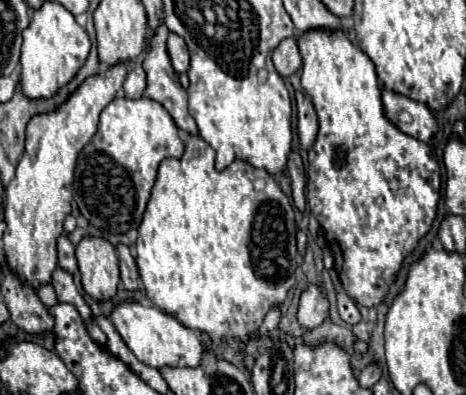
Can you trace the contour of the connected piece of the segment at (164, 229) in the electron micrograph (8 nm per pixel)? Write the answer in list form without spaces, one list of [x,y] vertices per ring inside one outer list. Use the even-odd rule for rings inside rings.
[[[189,134],[185,138],[185,152],[183,152],[181,158],[165,158],[159,164],[157,180],[153,184],[147,208],[143,212],[135,246],[137,246],[137,266],[139,266],[139,274],[141,274],[147,298],[157,308],[165,310],[167,314],[177,314],[181,324],[185,324],[193,330],[205,330],[215,342],[223,342],[225,338],[235,338],[235,336],[245,338],[251,328],[259,328],[265,314],[269,312],[269,308],[275,302],[285,302],[291,286],[295,284],[293,274],[299,268],[299,254],[297,254],[297,248],[295,248],[295,212],[293,212],[293,206],[291,206],[289,198],[285,196],[285,192],[275,182],[275,178],[267,170],[259,170],[259,168],[251,166],[247,160],[233,160],[229,168],[217,172],[215,170],[213,148],[199,134],[195,134],[195,136]]]

